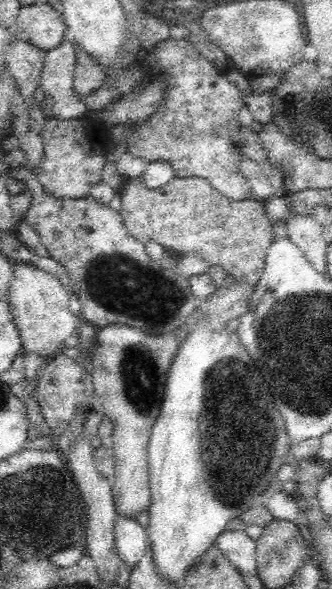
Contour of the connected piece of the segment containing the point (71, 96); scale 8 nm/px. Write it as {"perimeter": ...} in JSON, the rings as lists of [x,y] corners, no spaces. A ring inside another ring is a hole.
{"perimeter":[[[64,38],[57,47],[46,52],[40,86],[46,98],[54,101],[51,117],[69,120],[87,113],[86,104],[73,88],[76,67],[77,53],[73,40]]]}

